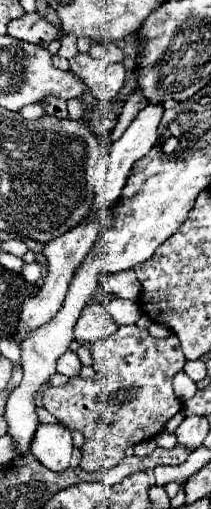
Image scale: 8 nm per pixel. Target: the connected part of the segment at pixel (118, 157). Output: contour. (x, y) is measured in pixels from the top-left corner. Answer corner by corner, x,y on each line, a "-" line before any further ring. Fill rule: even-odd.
148,104
148,106
134,118
134,122
132,122
130,128
124,132
124,136
112,144
112,150
110,150
110,154
108,154
108,180
106,180
104,190
102,190
102,192
96,192
96,200
94,200
94,206
92,206
92,216
96,216
96,214
108,214
108,210
118,202
120,192
122,192
122,188
124,188
124,182
126,182
126,178
128,178
128,174
130,174
130,168
134,166
136,160
140,160
144,154
148,154
148,150
150,150
150,148
154,146
154,142
156,142
156,138
158,138
156,126
160,124
162,114
164,114
162,104
158,104
158,106
150,106
150,104

